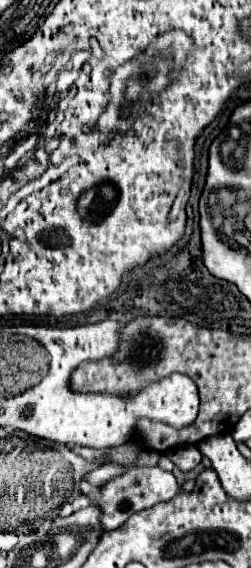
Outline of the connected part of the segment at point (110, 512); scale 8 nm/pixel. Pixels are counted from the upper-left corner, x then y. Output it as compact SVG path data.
M137 467L131 469L115 479L111 479L109 483L105 483L103 487L99 487L99 497L87 495L91 505L97 505L101 509L101 529L103 531L113 531L117 527L121 527L133 513L149 509L161 501L169 501L179 493L179 485L175 481L175 475L169 471L163 471L161 467Z

